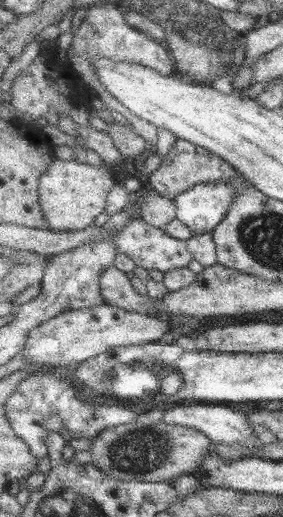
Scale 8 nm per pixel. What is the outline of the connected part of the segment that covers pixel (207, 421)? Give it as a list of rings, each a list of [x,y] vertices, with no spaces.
[[[192,405],[192,407],[176,407],[176,409],[169,409],[164,413],[164,421],[168,422],[169,424],[174,424],[174,425],[186,425],[188,427],[194,427],[194,429],[200,429],[202,430],[202,433],[206,433],[208,436],[210,436],[212,438],[212,441],[214,441],[216,444],[220,443],[220,445],[222,444],[226,444],[226,443],[239,443],[240,445],[243,445],[246,447],[246,449],[250,449],[249,453],[251,453],[253,450],[255,451],[255,447],[257,448],[262,448],[263,445],[261,445],[261,447],[258,447],[258,443],[260,443],[260,436],[258,436],[258,434],[256,434],[256,432],[254,432],[254,428],[252,428],[252,424],[250,424],[250,420],[248,420],[248,413],[240,413],[240,411],[234,411],[234,409],[230,409],[230,407],[222,407],[222,405]]]

